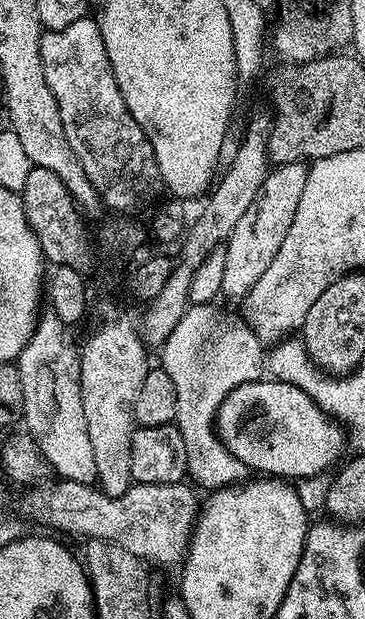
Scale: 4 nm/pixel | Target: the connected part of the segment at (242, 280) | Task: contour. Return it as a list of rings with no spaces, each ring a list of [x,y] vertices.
[[[282,162],[269,169],[262,188],[258,188],[258,196],[254,196],[250,208],[246,208],[238,224],[234,224],[234,232],[223,247],[224,267],[220,293],[225,299],[245,298],[262,272],[270,268],[270,260],[278,256],[278,248],[282,248],[282,240],[286,240],[286,232],[294,221],[294,212],[298,212],[298,199],[302,197],[302,188],[306,188],[307,175],[308,166],[302,162]]]

